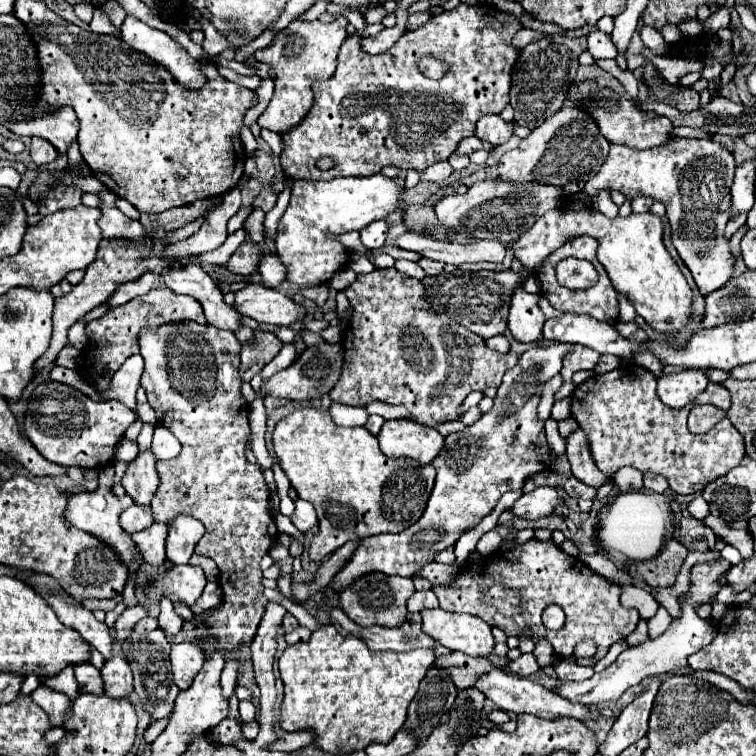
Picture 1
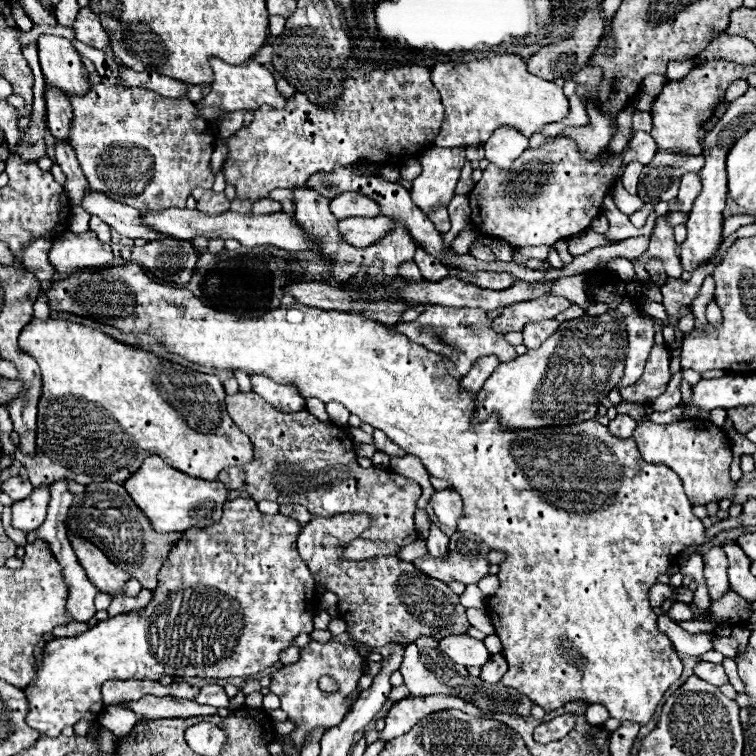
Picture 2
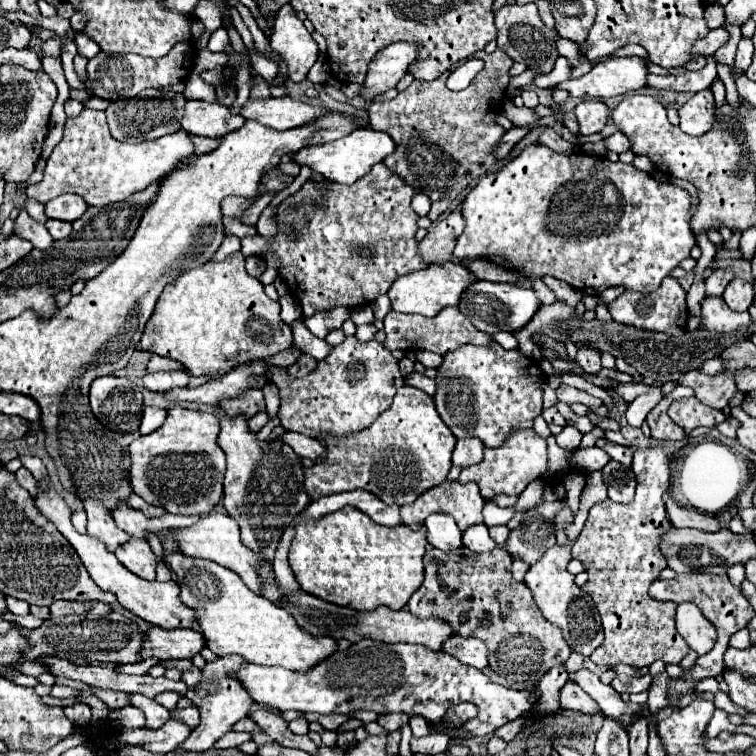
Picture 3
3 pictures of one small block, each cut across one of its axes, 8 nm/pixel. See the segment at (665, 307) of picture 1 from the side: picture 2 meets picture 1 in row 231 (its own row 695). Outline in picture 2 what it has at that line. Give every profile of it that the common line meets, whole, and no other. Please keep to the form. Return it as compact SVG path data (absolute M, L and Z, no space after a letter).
M124 262L124 264L116 264L116 266L108 266L108 268L98 268L98 270L84 270L80 272L80 276L70 276L64 280L54 282L48 290L46 290L46 298L50 304L50 310L64 310L64 312L72 312L78 316L86 316L104 324L112 324L116 328L120 328L122 332L148 332L154 334L168 352L180 354L190 362L196 364L204 364L204 366L214 366L214 368L222 368L222 370L244 370L248 374L264 374L264 376L272 376L274 380L280 382L292 382L298 386L300 394L304 398L318 398L324 404L328 402L340 402L344 404L350 414L360 416L362 422L372 424L374 428L380 428L382 432L386 432L386 436L390 440L394 440L398 446L402 446L408 454L414 454L422 460L422 464L426 466L426 470L442 480L448 480L452 490L456 490L462 500L464 500L464 516L458 524L460 530L472 532L476 534L484 544L488 544L490 550L500 550L506 554L506 560L500 562L500 572L496 574L500 580L498 590L488 598L488 614L492 618L496 636L502 640L502 654L508 660L508 672L504 674L504 678L500 680L504 686L516 688L518 692L526 694L530 700L534 700L538 706L544 706L546 710L556 710L560 706L564 706L566 702L572 700L584 700L590 704L602 704L608 708L612 718L618 720L632 720L638 724L646 724L656 706L660 704L664 692L670 688L672 682L676 682L682 674L682 660L678 658L672 642L668 640L668 636L664 632L658 630L658 616L652 612L652 606L648 602L648 590L650 586L654 586L658 582L660 574L666 574L666 570L670 566L676 564L678 554L684 552L684 548L692 546L692 544L706 544L710 538L706 534L706 528L702 526L702 522L692 514L692 504L686 498L684 490L682 490L682 480L676 476L676 472L672 472L670 468L664 468L664 464L644 464L644 460L640 460L640 452L636 448L636 442L632 438L628 440L616 440L616 436L612 436L608 432L606 426L602 426L596 420L588 420L588 422L580 422L580 424L570 424L570 426L544 426L538 430L502 430L500 428L500 420L496 420L498 416L490 416L482 422L474 422L472 414L476 408L476 394L474 392L466 392L460 386L460 380L456 380L454 376L450 376L452 370L452 360L448 360L446 356L432 352L412 340L408 340L408 336L398 334L392 330L392 326L384 326L380 322L374 320L366 320L360 314L348 314L348 312L338 312L338 310L320 310L320 308L304 308L302 304L290 304L290 306L278 306L272 312L268 312L264 318L238 318L232 316L228 312L216 312L208 306L204 306L192 292L182 290L182 288L170 288L170 286L162 286L152 282L142 268L136 262Z

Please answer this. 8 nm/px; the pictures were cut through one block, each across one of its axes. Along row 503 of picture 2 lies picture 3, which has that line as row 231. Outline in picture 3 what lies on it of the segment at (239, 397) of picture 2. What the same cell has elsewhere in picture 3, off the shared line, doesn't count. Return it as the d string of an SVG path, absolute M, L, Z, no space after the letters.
M380 162L350 186L310 178L276 208L278 232L268 238L270 248L280 260L278 274L300 302L304 316L334 306L372 304L396 278L426 268L416 254L420 216L410 206L416 192Z

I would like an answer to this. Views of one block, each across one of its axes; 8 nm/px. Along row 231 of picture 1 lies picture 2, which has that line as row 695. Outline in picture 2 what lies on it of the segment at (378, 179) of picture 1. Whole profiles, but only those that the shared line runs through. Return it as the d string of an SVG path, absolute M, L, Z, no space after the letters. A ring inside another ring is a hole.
M310 642L300 650L300 660L290 666L282 666L272 682L270 682L270 692L276 694L282 702L282 710L288 714L288 720L296 726L290 734L290 742L296 750L302 750L306 744L306 738L312 730L316 728L334 728L338 726L344 716L350 712L350 696L358 690L358 682L364 674L362 670L364 658L360 656L355 646L352 644L340 644L340 642ZM322 676L332 676L338 684L336 692L322 692L318 688L318 680Z

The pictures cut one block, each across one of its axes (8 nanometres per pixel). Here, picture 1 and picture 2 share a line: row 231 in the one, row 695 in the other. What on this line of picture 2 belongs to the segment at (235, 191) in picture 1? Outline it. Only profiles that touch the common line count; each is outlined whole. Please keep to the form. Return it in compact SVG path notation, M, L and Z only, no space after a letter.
M218 684L202 686L200 694L196 696L196 702L208 704L208 706L214 706L214 708L228 708L230 710L230 700L228 700L224 688L218 686Z

